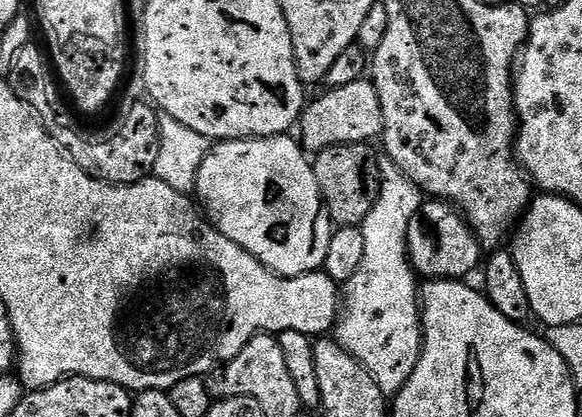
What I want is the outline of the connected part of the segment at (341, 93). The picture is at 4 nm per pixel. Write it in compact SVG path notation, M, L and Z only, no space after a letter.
M368 77L355 80L355 84L343 84L324 91L317 99L310 101L301 112L299 119L299 141L301 149L306 152L316 152L326 150L332 146L342 146L352 142L368 143L368 138L376 139L380 135L383 126L383 108L379 104L379 92L373 87L372 81Z

